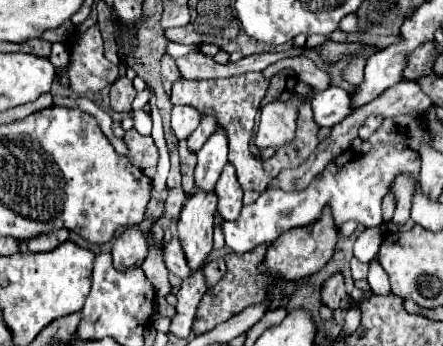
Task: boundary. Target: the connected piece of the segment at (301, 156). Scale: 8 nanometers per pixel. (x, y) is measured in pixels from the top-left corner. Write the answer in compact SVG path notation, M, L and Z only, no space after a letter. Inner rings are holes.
M244 73L238 77L228 77L228 79L210 79L210 81L186 81L178 79L172 85L172 105L192 105L202 111L202 115L214 115L218 119L218 125L228 131L228 143L230 143L230 163L236 167L238 183L244 191L256 191L264 193L268 183L278 177L282 169L296 169L300 167L310 153L318 145L318 125L314 121L314 113L310 103L304 103L300 107L298 115L298 135L290 147L282 147L274 157L270 159L256 159L250 153L250 143L252 143L252 129L254 129L254 117L258 111L260 101L266 95L268 89L268 79L264 79L260 73Z

